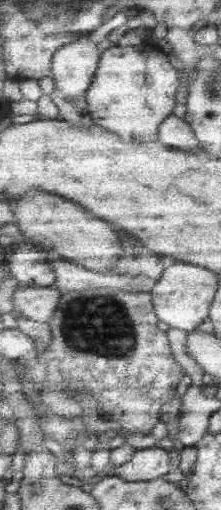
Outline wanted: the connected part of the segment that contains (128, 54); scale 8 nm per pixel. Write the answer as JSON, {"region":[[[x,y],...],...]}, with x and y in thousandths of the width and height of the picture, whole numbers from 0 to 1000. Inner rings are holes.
{"region":[[[516,88],[480,96],[457,108],[434,157],[385,184],[394,210],[376,222],[448,249],[493,253],[557,273],[593,273],[611,280],[710,276],[729,241],[787,225],[819,173],[814,139],[774,127],[756,112],[747,90],[724,96],[683,92],[683,104],[629,100],[620,90]]]}

